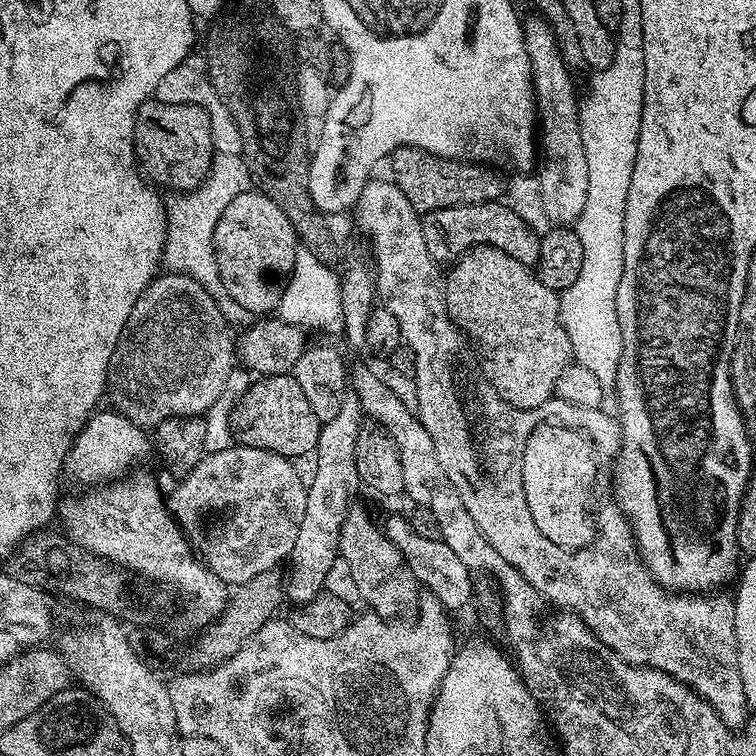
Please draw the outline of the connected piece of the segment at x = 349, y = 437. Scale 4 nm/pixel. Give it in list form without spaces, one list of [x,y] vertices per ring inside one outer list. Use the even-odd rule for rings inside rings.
[[[350,394],[342,402],[338,415],[335,418],[323,421],[320,425],[320,437],[314,453],[316,473],[313,474],[312,480],[310,476],[306,484],[308,489],[306,494],[306,514],[302,517],[302,526],[298,526],[298,538],[294,541],[294,550],[290,557],[292,569],[286,572],[286,596],[289,601],[293,600],[293,605],[303,606],[324,591],[326,573],[330,571],[330,566],[334,566],[334,562],[338,559],[342,522],[346,518],[350,507],[348,499],[355,494],[356,487],[359,489],[362,484],[358,474],[358,466],[356,465],[356,443],[358,442],[360,427],[365,422],[366,417],[363,406],[360,404],[358,397]]]

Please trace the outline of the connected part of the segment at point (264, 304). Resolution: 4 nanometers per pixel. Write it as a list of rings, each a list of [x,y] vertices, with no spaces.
[[[249,190],[239,194],[222,211],[212,244],[222,285],[235,302],[253,314],[275,313],[288,284],[288,275],[294,270],[298,247],[290,218],[270,198],[258,190]]]

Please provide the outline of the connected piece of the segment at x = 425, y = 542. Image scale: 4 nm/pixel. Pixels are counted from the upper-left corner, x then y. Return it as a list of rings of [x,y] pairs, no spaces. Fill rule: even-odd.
[[[392,516],[388,521],[383,521],[382,530],[387,533],[390,542],[394,542],[394,546],[402,554],[404,563],[414,574],[417,585],[424,587],[425,584],[428,587],[425,589],[436,596],[444,608],[449,610],[468,608],[473,603],[473,569],[468,568],[466,562],[462,562],[462,558],[458,558],[458,554],[454,554],[454,550],[450,550],[450,546],[446,546],[444,540],[422,538],[414,534],[411,523],[400,516]]]

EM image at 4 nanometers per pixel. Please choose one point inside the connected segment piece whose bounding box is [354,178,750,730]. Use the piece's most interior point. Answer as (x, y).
(479, 439)

